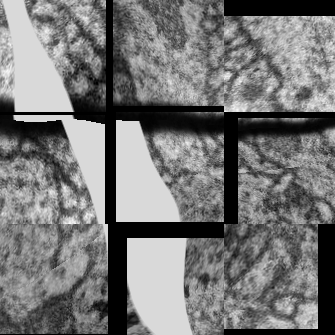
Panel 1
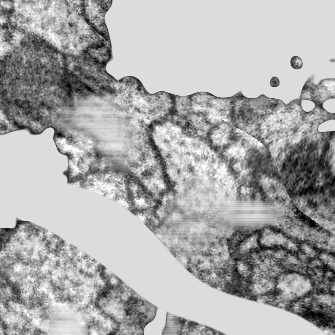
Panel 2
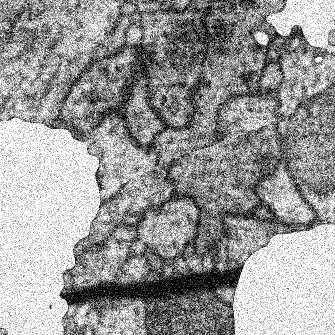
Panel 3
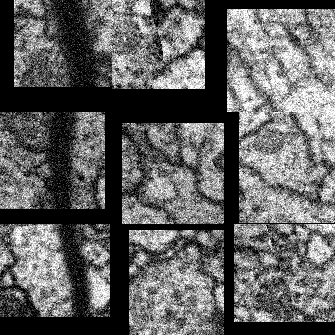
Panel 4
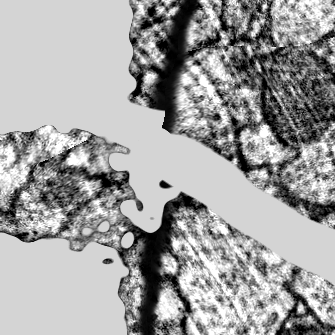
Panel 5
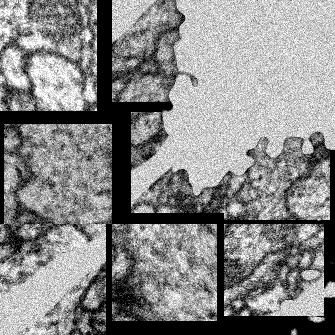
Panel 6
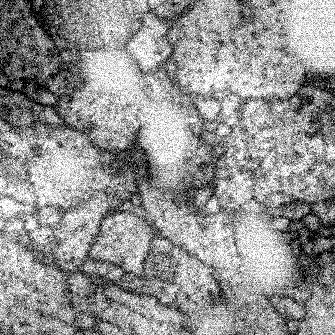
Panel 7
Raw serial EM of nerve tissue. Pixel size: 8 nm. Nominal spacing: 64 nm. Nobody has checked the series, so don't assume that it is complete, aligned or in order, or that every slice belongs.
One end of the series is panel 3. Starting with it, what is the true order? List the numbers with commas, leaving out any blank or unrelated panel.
3, 4, 5, 7, 1, 2, 6

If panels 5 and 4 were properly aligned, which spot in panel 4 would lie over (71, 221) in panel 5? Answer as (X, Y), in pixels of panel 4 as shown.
(252, 173)

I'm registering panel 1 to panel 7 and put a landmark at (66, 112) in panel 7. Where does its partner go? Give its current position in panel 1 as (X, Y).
(121, 85)

